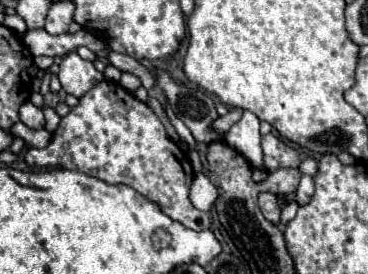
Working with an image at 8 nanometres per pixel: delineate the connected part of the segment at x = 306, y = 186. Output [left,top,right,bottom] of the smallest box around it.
[295,175,315,205]

